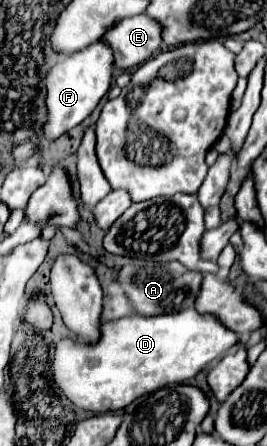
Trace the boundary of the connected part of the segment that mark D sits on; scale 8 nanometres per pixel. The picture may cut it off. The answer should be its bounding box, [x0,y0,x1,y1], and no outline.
[49,307,239,413]

